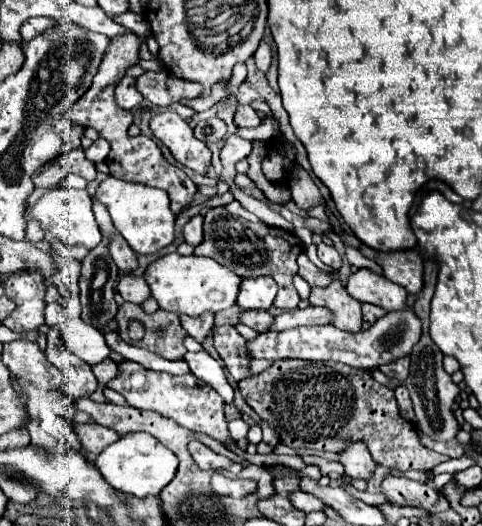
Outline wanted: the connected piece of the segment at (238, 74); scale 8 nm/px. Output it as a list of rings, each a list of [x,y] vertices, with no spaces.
[[[238,63],[235,65],[232,71],[232,77],[229,85],[227,86],[227,97],[235,97],[239,86],[247,77],[247,69],[244,63]]]

